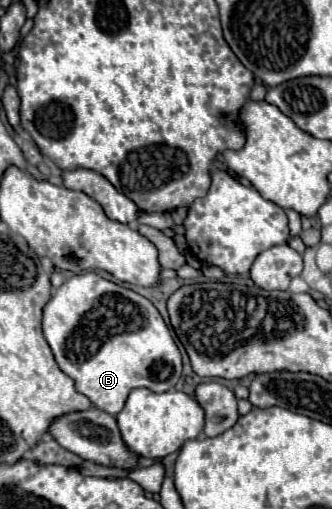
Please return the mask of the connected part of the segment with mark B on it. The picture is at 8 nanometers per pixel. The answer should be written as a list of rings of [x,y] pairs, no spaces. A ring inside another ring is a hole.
[[[84,271],[64,281],[50,297],[42,313],[42,329],[56,363],[60,369],[74,379],[76,391],[86,395],[98,409],[118,415],[132,389],[146,387],[156,393],[174,389],[182,375],[182,355],[166,327],[158,309],[142,295],[120,287],[94,271]]]

